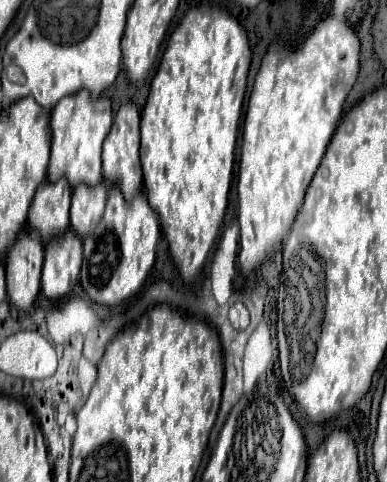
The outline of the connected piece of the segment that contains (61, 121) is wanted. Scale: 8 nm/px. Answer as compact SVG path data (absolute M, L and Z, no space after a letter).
M85 89L63 97L53 113L51 113L51 163L49 163L49 175L47 179L51 183L59 179L67 179L71 189L77 185L85 183L89 187L97 185L103 175L101 175L101 145L105 137L111 131L113 123L113 109L111 101L105 97L91 97Z

